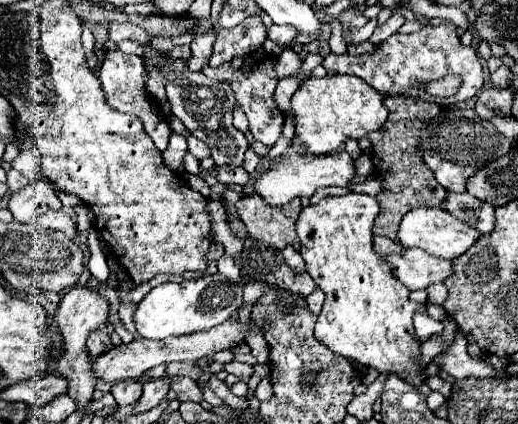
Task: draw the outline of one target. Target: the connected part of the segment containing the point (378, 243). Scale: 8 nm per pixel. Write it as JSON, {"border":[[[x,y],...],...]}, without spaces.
{"border":[[[374,236],[372,244],[374,244],[374,252],[376,252],[378,256],[386,256],[386,254],[402,252],[402,250],[404,250],[402,246],[398,246],[396,242],[392,242],[390,238],[384,238],[384,236]]]}

